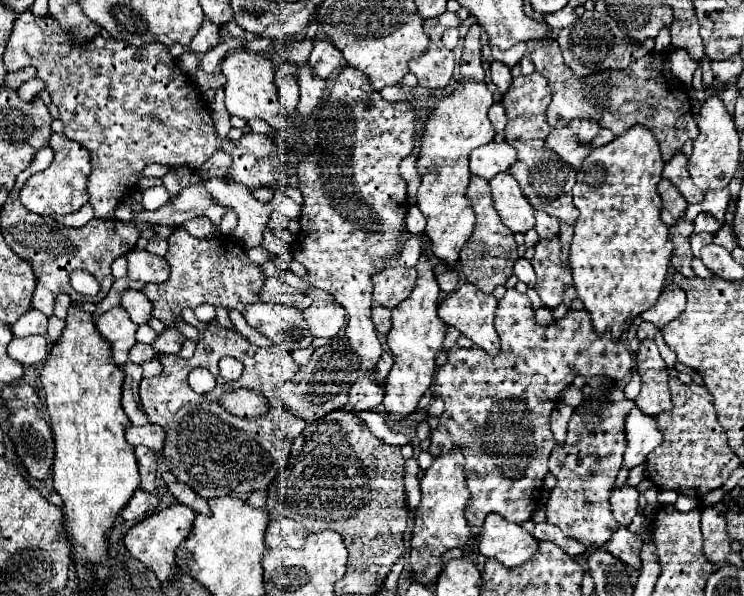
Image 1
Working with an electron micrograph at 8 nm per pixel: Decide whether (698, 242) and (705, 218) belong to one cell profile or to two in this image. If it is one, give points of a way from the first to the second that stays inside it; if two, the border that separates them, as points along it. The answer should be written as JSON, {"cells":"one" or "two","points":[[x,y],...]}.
{"cells":"two","points":[[693,232],[712,235]]}

